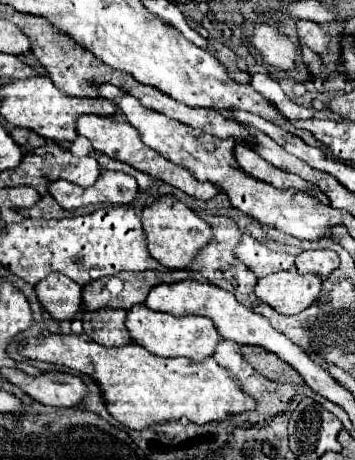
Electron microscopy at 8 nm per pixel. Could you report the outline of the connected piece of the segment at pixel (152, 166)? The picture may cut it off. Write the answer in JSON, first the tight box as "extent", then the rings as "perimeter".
{"extent":[76,115,220,199],"perimeter":[[[82,115],[76,123],[76,129],[78,129],[78,135],[84,135],[90,139],[94,151],[98,153],[104,153],[112,159],[118,159],[122,163],[128,163],[132,165],[134,169],[154,177],[154,179],[162,179],[164,183],[172,185],[172,187],[178,187],[180,191],[196,197],[196,199],[212,199],[214,195],[220,193],[220,189],[214,185],[214,183],[208,183],[208,181],[198,181],[186,167],[182,165],[176,165],[176,163],[170,163],[170,159],[158,155],[158,151],[150,149],[148,145],[144,145],[138,137],[138,129],[134,129],[128,121],[112,121],[112,117],[100,117],[100,115]]]}

